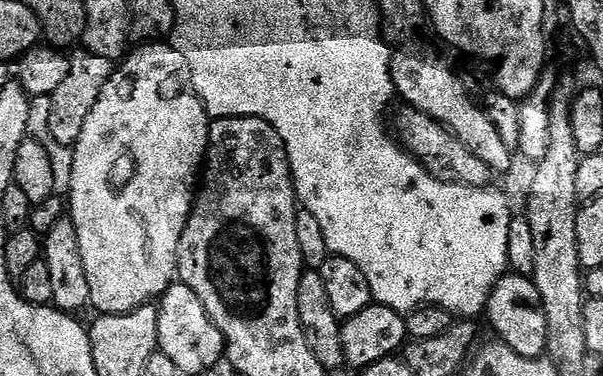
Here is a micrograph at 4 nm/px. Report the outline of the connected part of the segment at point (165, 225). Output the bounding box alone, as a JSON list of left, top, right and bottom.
[68,43,211,315]

